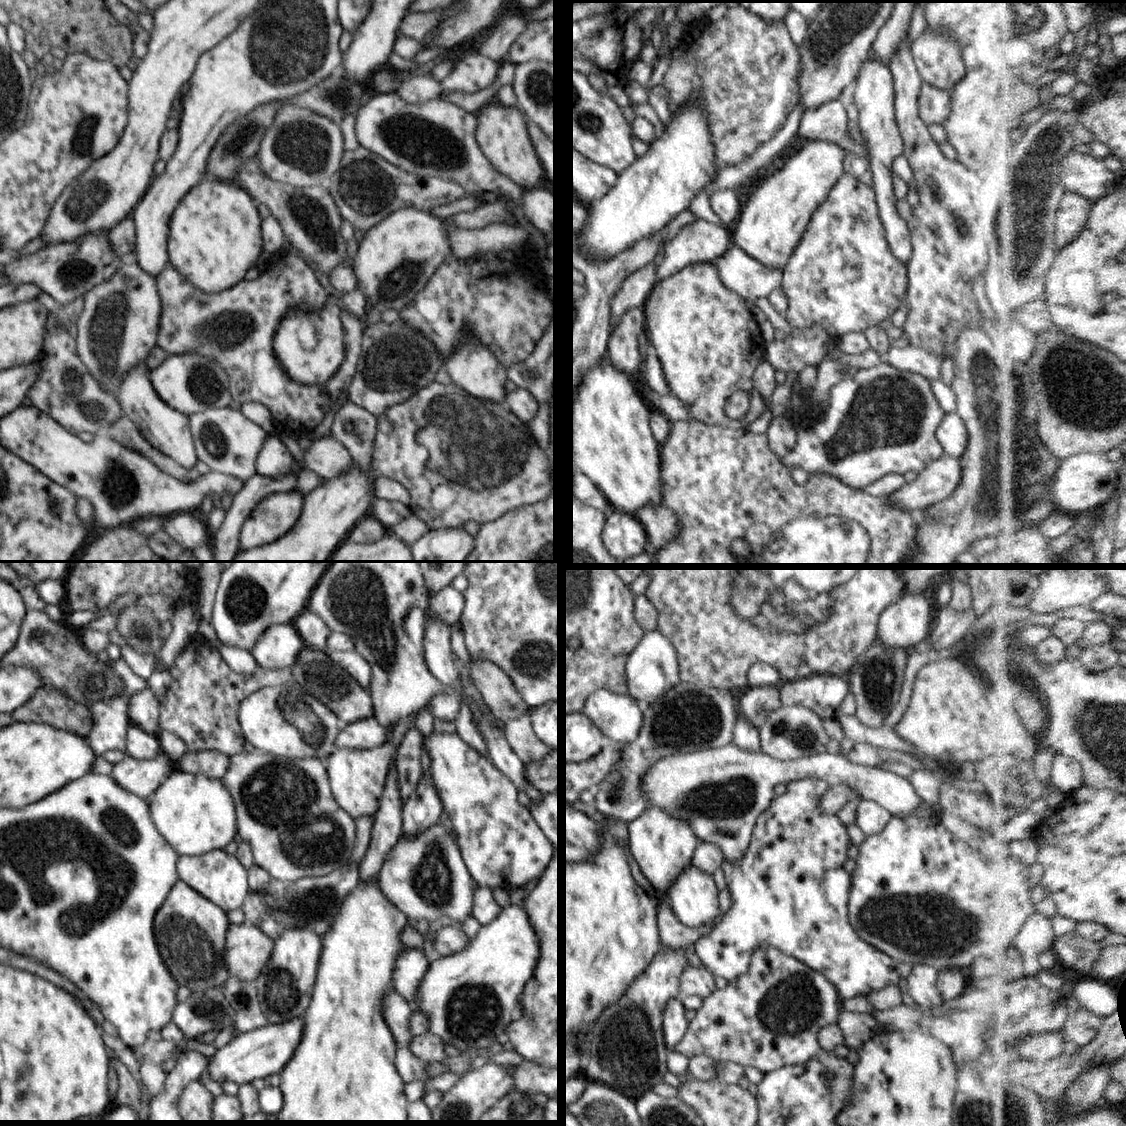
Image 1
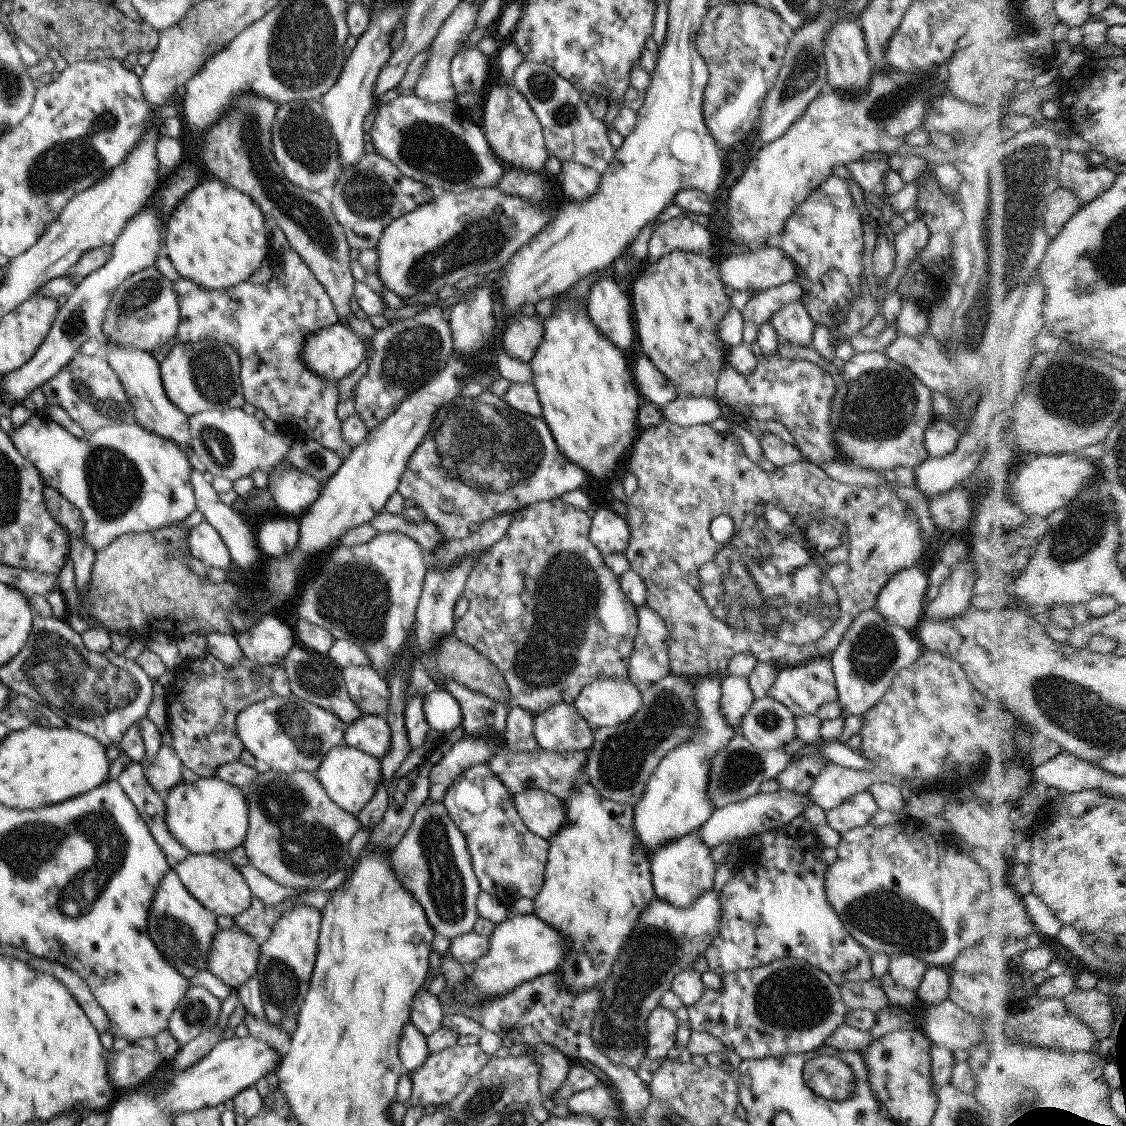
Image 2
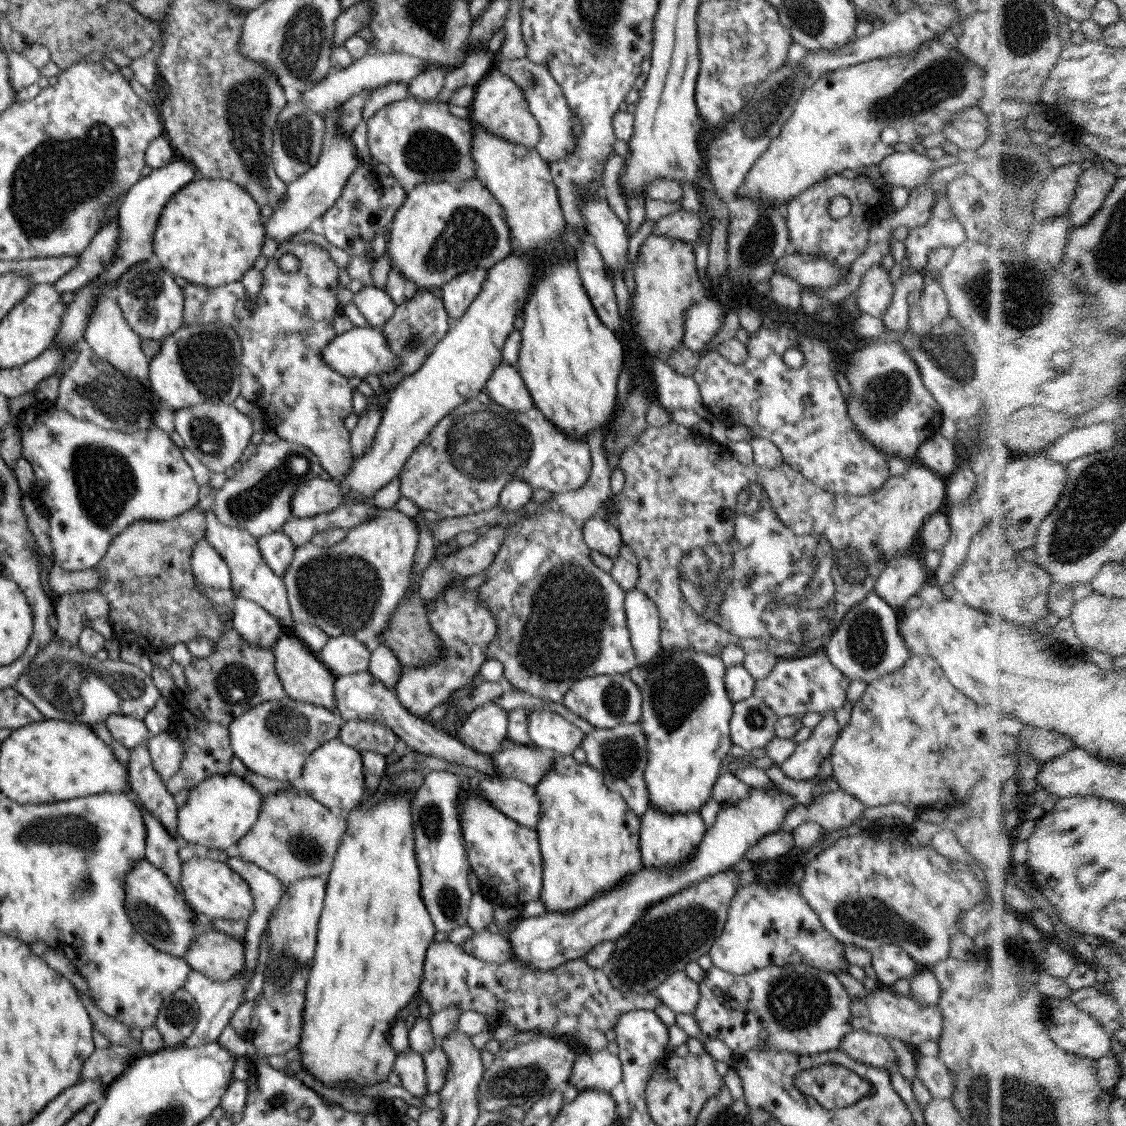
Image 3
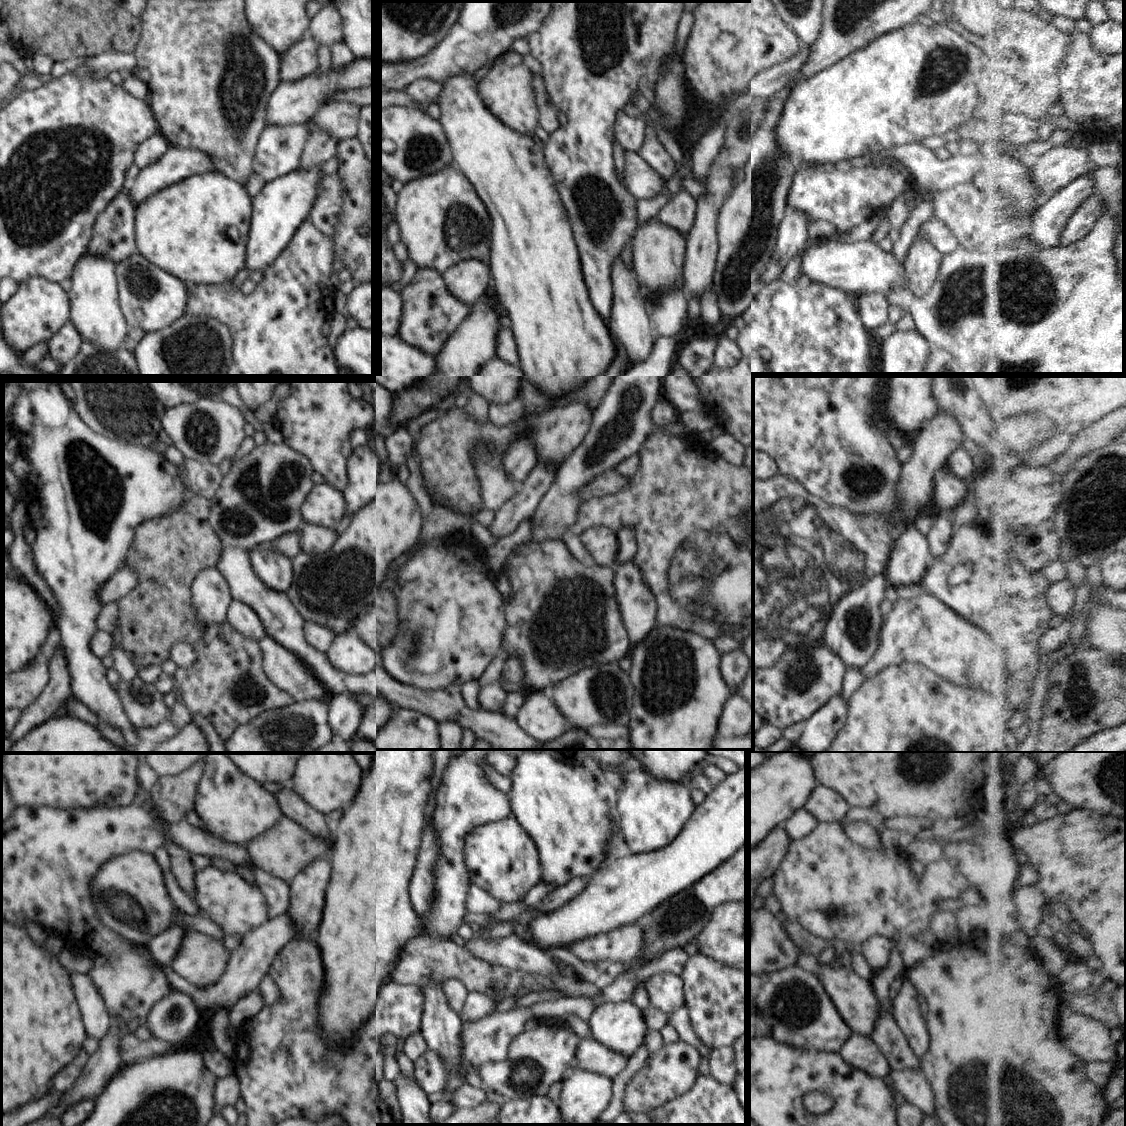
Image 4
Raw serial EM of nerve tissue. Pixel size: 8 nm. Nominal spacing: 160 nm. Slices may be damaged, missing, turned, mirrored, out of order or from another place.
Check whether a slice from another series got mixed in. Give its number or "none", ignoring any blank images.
none

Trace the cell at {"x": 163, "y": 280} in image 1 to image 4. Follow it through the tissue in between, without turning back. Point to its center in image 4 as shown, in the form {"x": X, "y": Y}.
{"x": 278, "y": 343}

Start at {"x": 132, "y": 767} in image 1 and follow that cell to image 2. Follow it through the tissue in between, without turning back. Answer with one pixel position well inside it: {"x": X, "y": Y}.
{"x": 164, "y": 774}

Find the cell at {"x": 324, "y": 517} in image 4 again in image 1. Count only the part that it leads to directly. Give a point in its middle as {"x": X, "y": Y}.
{"x": 275, "y": 460}

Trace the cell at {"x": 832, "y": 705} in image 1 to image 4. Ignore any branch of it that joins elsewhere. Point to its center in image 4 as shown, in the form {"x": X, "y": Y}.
{"x": 804, "y": 680}

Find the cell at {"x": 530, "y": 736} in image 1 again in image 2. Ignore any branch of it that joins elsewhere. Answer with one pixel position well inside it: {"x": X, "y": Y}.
{"x": 519, "y": 729}

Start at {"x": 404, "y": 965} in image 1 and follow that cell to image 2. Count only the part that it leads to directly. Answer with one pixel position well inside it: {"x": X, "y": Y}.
{"x": 427, "y": 1014}

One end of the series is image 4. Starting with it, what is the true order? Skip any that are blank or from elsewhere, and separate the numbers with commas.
4, 3, 2, 1

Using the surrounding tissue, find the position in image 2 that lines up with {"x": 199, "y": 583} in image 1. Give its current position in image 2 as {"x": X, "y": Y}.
{"x": 206, "y": 589}

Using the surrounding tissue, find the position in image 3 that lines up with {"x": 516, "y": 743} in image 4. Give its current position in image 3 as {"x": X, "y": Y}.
{"x": 516, "y": 746}

